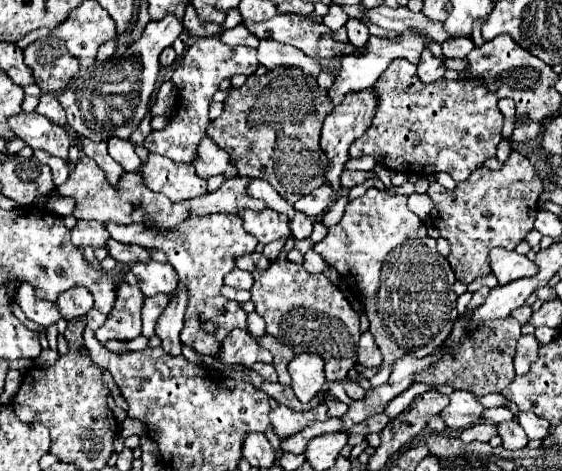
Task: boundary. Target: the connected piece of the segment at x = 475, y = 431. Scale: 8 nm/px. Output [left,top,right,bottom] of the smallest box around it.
[461,423,497,441]

